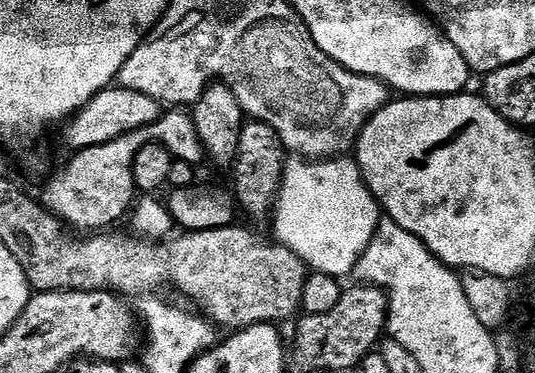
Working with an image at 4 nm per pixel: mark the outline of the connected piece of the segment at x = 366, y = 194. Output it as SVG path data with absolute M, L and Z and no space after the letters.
M295 156L284 165L283 183L279 185L279 197L275 199L273 211L276 234L274 237L280 246L297 252L312 271L328 274L340 280L346 279L346 274L354 275L356 264L365 256L377 232L380 217L379 201L371 195L371 190L365 184L354 157L308 160Z

